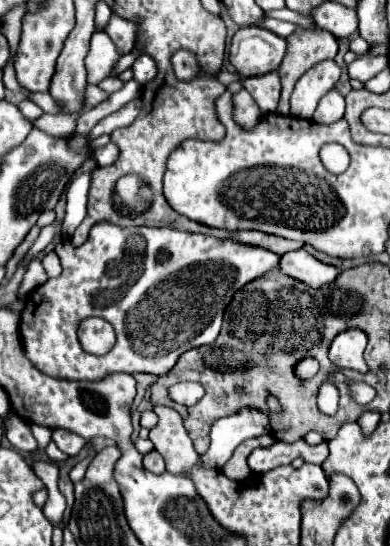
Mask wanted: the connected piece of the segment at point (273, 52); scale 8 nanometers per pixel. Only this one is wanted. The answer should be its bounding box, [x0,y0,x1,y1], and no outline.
[229,26,287,76]

